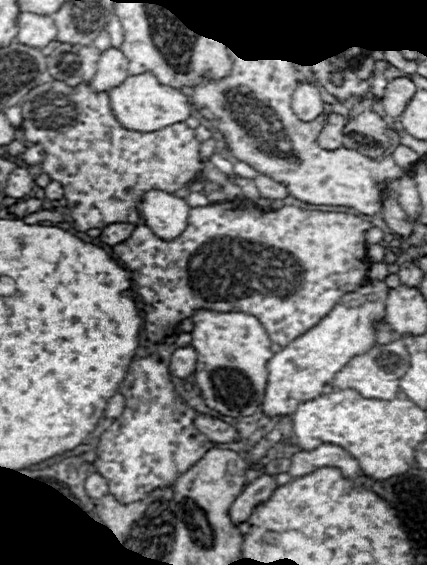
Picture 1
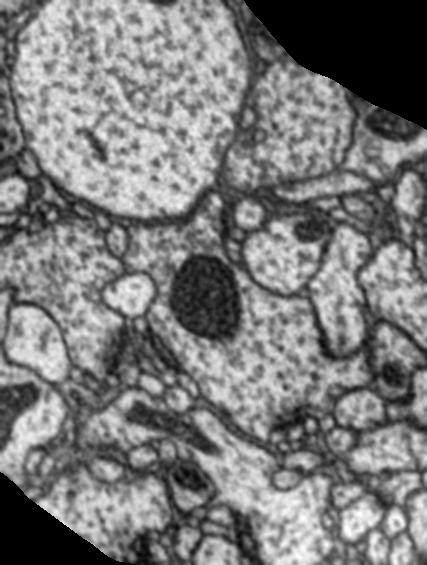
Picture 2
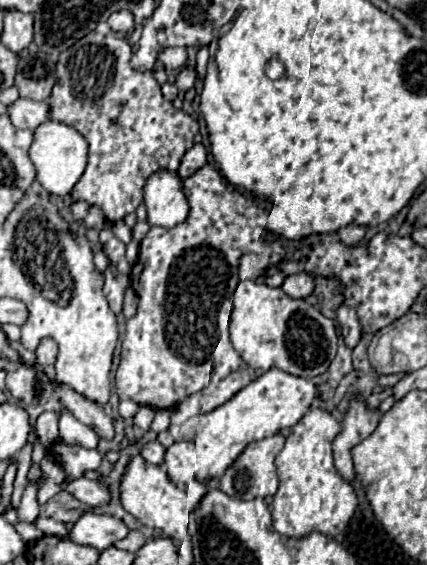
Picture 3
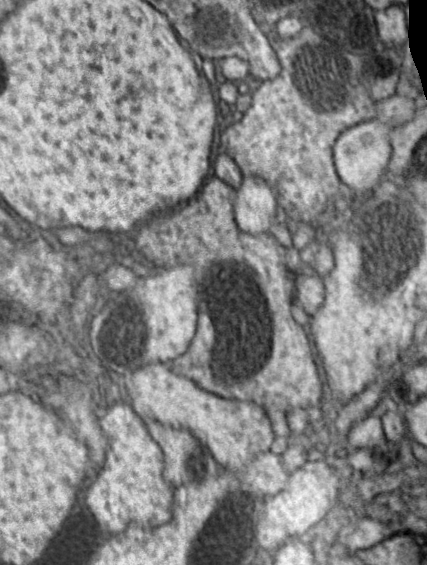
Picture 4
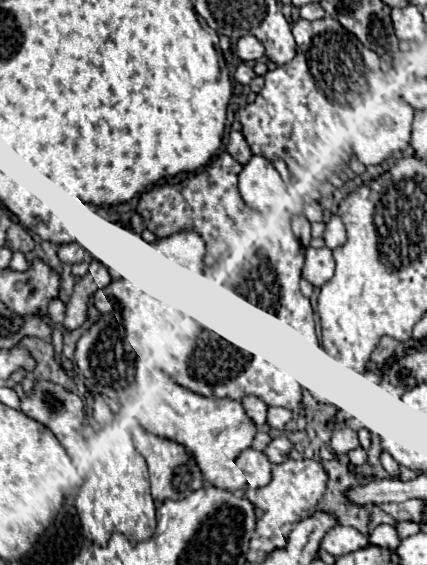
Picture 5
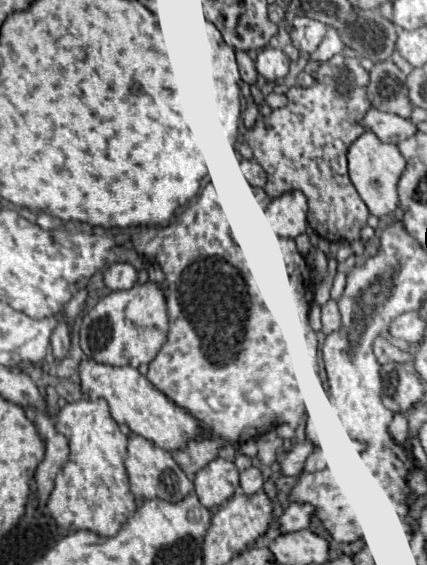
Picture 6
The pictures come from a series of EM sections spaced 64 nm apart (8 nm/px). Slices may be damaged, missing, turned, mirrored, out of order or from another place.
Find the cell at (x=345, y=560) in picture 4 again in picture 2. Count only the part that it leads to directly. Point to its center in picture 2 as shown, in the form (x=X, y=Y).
(x=395, y=522)

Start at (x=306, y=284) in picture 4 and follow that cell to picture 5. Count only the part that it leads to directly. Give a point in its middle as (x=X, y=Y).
(x=320, y=265)

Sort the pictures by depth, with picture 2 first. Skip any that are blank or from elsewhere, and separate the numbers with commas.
2, 6, 1, 3, 4, 5

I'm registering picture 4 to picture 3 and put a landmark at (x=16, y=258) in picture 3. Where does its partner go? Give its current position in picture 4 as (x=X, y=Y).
(x=411, y=254)

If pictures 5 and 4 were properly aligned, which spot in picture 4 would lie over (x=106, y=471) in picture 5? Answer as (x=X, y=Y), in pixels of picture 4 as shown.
(x=120, y=462)

